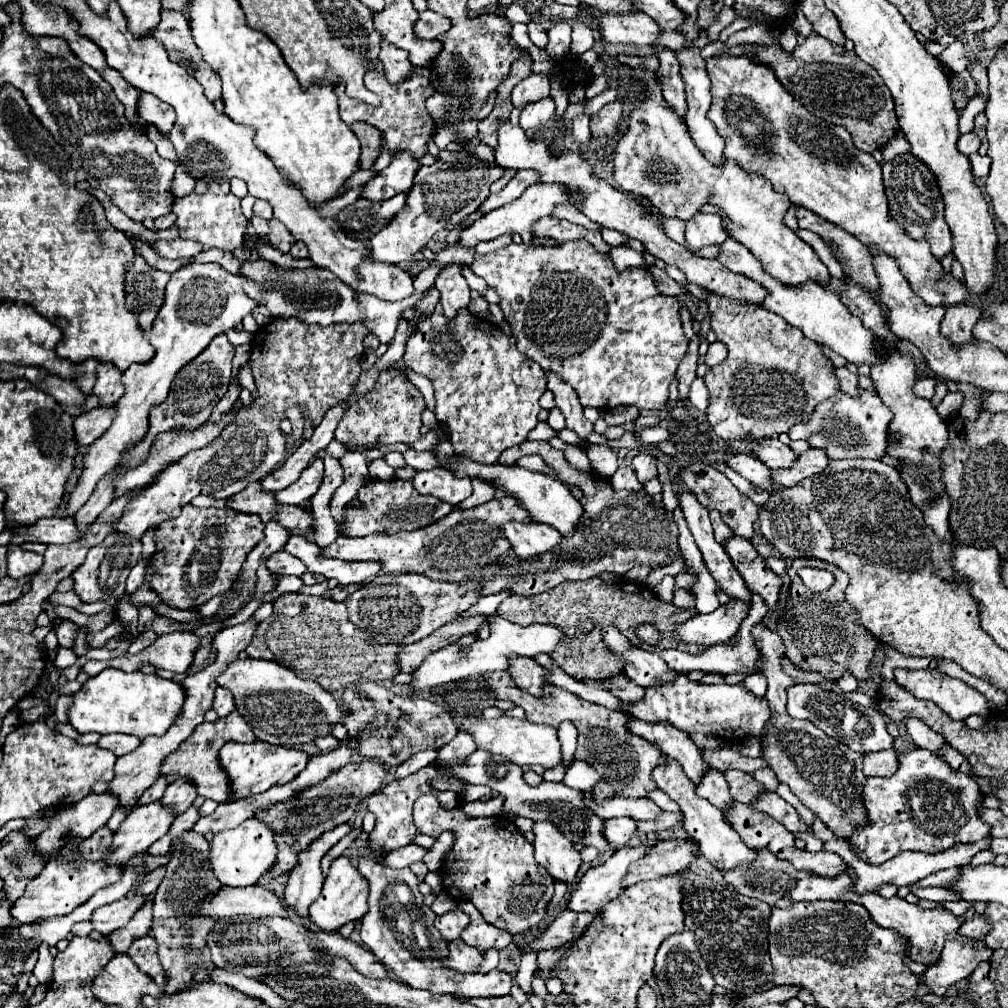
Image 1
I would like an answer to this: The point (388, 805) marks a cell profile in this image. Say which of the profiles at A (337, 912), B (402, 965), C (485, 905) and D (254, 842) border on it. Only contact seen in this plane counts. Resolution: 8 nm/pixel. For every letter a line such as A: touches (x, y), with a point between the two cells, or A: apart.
A: apart
B: touches (371, 847)
C: touches (439, 804)
D: apart

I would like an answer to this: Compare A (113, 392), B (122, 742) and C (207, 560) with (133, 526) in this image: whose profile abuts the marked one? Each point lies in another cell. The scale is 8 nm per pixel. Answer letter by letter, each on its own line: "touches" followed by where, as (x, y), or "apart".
A: apart
B: apart
C: touches (175, 517)

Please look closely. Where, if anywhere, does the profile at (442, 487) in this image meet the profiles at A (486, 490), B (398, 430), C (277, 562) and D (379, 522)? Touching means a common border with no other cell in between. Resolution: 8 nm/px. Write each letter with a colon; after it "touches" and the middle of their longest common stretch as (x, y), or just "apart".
A: touches (470, 494)
B: apart
C: apart
D: touches (430, 495)

